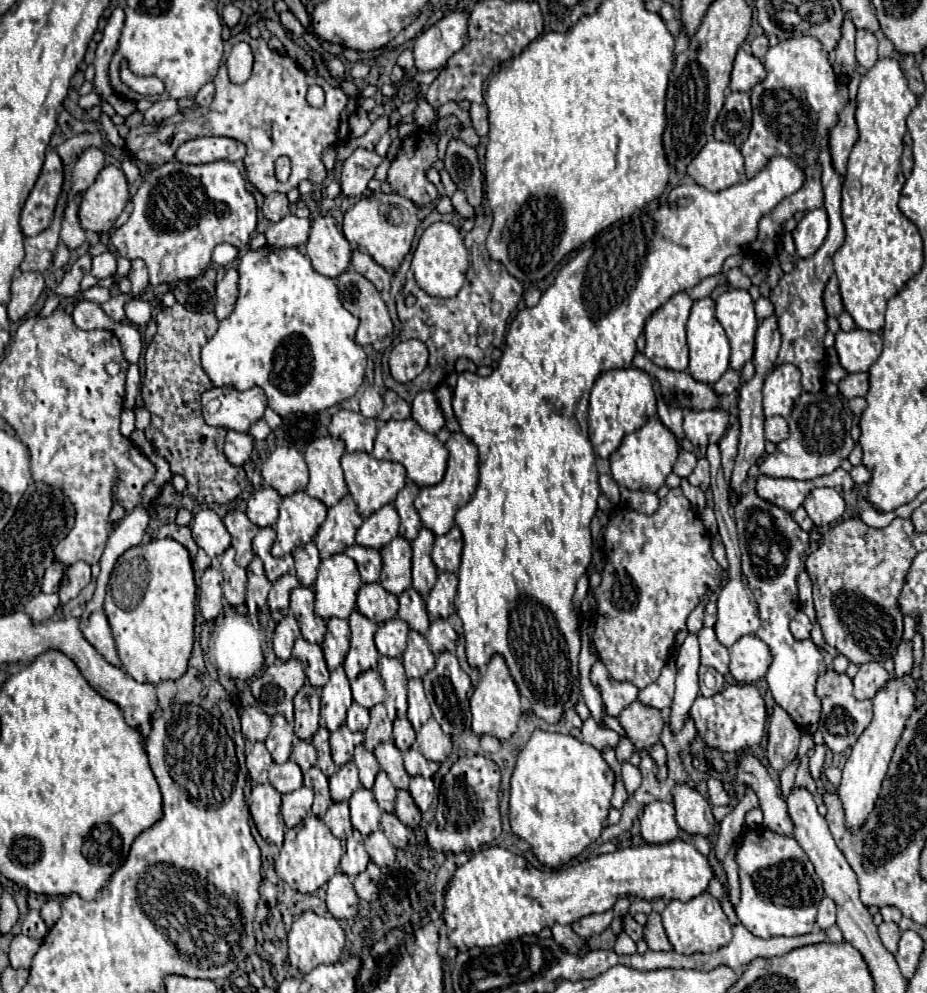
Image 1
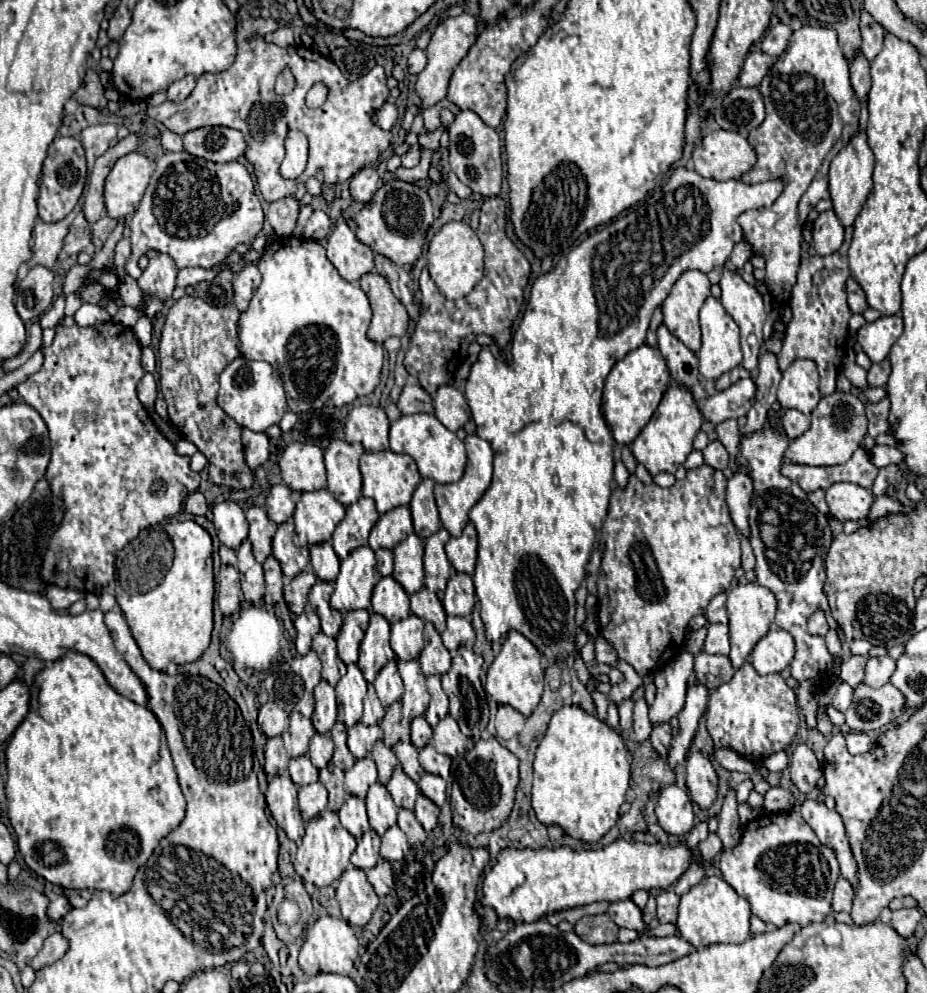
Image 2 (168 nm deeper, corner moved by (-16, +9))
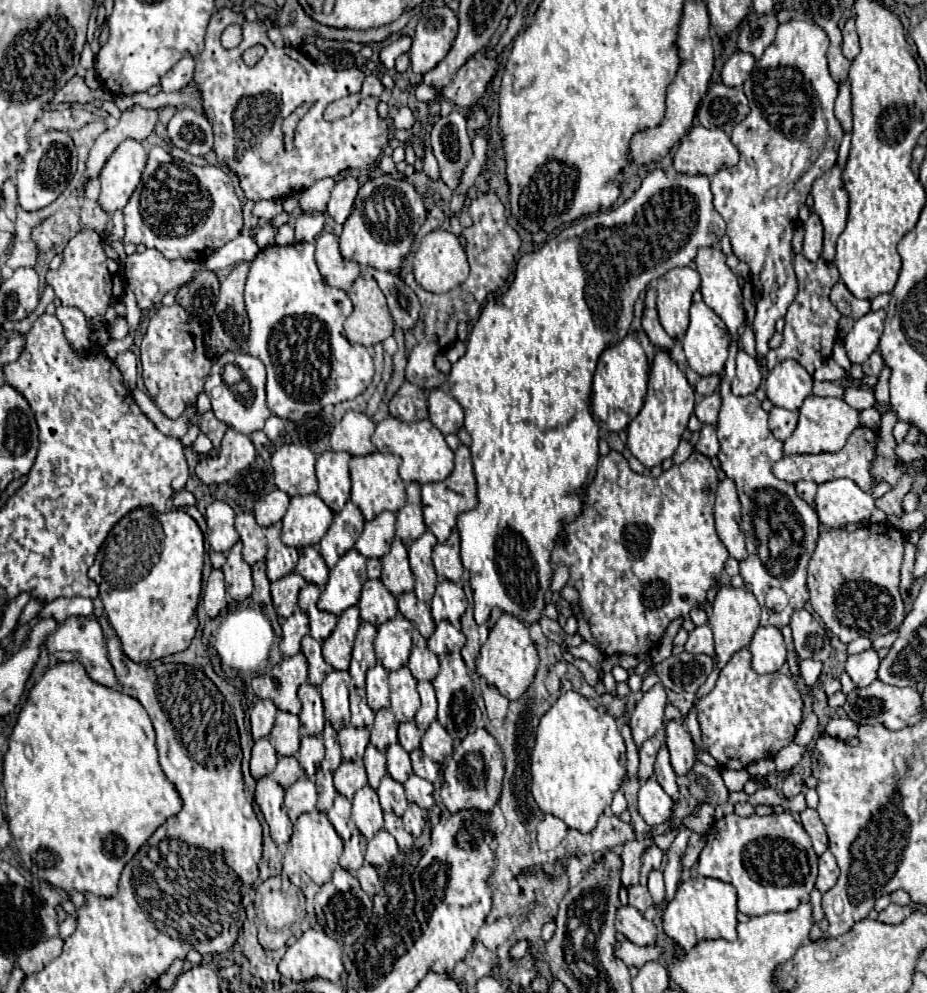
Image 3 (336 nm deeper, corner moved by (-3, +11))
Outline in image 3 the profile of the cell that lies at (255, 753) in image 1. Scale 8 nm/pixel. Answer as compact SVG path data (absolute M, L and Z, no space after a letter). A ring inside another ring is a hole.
M261 738L255 742L251 750L251 776L253 778L263 778L271 774L277 766L277 752L271 746L269 738Z

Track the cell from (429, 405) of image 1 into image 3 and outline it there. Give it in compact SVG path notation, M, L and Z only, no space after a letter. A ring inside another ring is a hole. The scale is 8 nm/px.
M441 388L429 392L429 420L443 432L455 434L463 426L461 404Z

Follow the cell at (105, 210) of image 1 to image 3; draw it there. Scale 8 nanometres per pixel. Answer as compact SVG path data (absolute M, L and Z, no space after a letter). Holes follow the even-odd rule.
M127 140L115 148L115 152L105 162L99 174L99 182L101 182L99 206L107 214L125 208L135 186L141 180L145 162L147 162L145 148L137 140Z

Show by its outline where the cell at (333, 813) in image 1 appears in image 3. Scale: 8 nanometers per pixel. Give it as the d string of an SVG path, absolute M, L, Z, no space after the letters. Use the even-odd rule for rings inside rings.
M337 796L333 808L327 812L327 818L329 818L329 822L335 826L337 834L341 836L341 840L347 842L347 840L351 838L351 832L353 832L351 802L349 802L347 798L343 798L343 796Z

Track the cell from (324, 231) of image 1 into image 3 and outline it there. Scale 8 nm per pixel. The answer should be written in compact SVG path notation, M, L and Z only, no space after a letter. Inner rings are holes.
M321 232L315 244L317 244L315 260L325 282L335 288L349 290L355 278L361 274L361 266L357 262L343 258L339 250L339 238L333 232Z

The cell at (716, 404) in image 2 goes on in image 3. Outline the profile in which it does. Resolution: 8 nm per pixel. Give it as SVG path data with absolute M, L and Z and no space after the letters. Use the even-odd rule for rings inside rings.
M743 348L737 354L737 376L731 382L731 392L735 396L747 396L755 394L763 380L763 374L759 370L759 364L753 356L749 356Z

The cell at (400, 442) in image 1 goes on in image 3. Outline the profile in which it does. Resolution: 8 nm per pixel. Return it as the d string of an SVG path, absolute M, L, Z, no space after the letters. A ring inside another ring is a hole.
M387 416L381 420L373 432L371 442L379 452L389 452L401 456L401 466L399 474L405 484L409 482L441 482L447 478L453 470L453 450L447 446L443 434L429 422L429 420L419 420L419 422L403 422L399 418Z

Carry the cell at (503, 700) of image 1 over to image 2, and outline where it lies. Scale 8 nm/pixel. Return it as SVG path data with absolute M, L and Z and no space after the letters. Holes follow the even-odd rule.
M510 630L506 642L502 644L500 654L494 658L494 662L488 668L488 680L486 680L486 692L494 698L496 704L510 704L524 716L530 716L534 708L540 702L542 690L544 690L544 668L542 668L542 656L538 648L524 638L520 632Z

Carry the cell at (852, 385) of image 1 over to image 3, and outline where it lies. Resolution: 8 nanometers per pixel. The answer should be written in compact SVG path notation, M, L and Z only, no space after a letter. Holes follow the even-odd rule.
M875 350L867 362L863 362L863 372L867 376L879 376L883 370L883 360L881 360L881 354Z

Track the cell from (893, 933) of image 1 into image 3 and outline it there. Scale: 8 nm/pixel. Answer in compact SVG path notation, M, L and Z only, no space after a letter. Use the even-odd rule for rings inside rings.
M889 904L883 912L879 912L879 922L883 924L899 924L907 916L907 910L897 904Z

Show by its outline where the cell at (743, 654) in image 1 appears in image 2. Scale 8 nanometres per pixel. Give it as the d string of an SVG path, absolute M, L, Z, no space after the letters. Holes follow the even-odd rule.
M772 626L770 632L756 644L754 652L750 654L750 662L760 676L782 672L790 666L794 658L794 640L792 634Z

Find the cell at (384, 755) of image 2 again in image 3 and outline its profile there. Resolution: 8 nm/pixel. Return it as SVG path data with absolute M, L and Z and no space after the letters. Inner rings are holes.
M373 744L367 746L365 750L365 768L367 768L367 776L369 776L369 786L375 790L381 782L381 778L385 776L387 768L385 768L385 754L379 752Z

